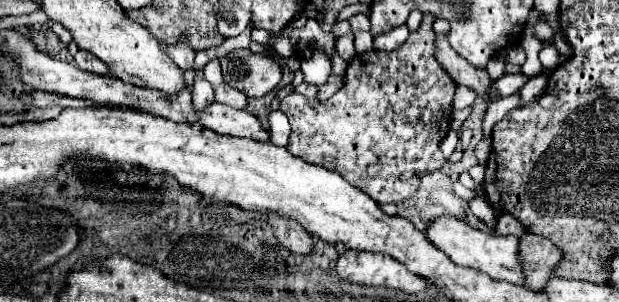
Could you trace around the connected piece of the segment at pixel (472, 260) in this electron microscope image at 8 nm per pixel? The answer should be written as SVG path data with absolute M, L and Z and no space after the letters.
M442 214L442 216L436 216L428 224L426 238L458 266L480 270L498 282L504 280L510 284L522 284L522 280L524 280L524 274L520 270L520 258L516 254L516 246L518 246L516 236L496 236L490 232L480 232L480 230L468 226L466 222L458 220L456 216Z

